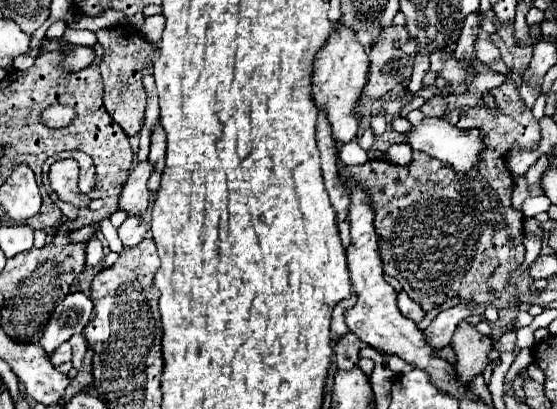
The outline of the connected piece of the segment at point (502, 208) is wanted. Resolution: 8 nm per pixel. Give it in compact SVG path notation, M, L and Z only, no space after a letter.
M511 82L503 84L501 88L493 88L491 94L499 104L499 110L495 114L491 114L487 106L459 108L445 114L445 118L459 128L483 130L483 140L489 150L481 154L481 162L473 170L453 172L449 166L423 152L413 152L413 162L409 166L391 164L385 160L369 160L363 166L343 166L341 170L343 176L355 176L359 182L363 182L363 186L371 194L375 208L375 232L379 238L379 254L383 260L385 274L397 278L403 284L405 292L409 292L409 286L409 296L415 298L415 302L421 304L425 312L439 308L451 298L487 306L501 296L509 276L523 264L523 212L511 206L513 176L505 166L505 156L511 146L527 146L535 150L541 138L539 122L533 118L531 110L523 106L519 92L513 88Z

